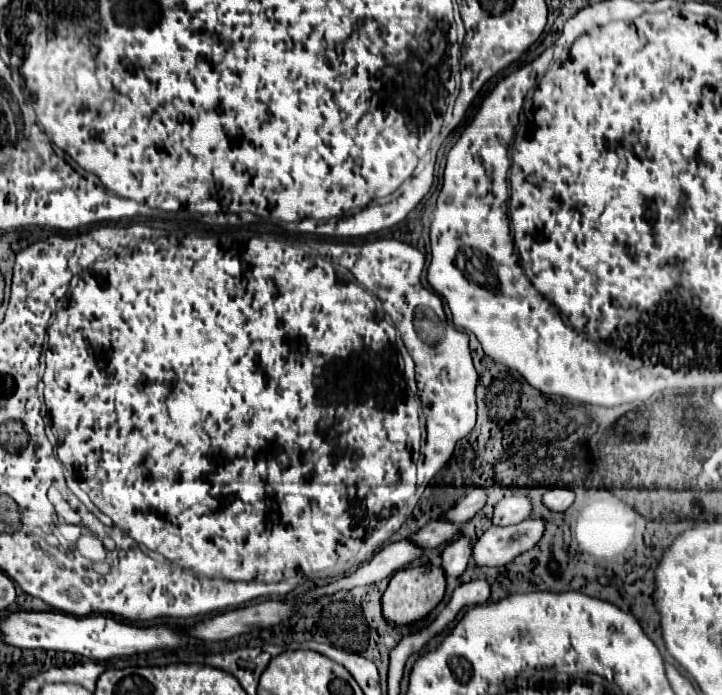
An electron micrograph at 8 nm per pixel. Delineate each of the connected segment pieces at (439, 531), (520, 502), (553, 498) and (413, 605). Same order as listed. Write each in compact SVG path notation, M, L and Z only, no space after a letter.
M441 519L437 521L429 521L423 529L419 529L417 533L409 535L407 539L423 549L435 549L447 541L451 541L455 535L459 535L459 525L455 523L445 523Z
M513 495L505 497L495 505L493 511L493 525L507 527L507 525L517 525L523 519L527 519L531 513L531 501L523 495Z
M551 489L543 495L543 505L553 513L563 513L565 509L571 507L573 499L575 499L575 493L569 489Z
M421 565L401 569L391 577L389 587L383 595L383 615L387 621L397 625L413 623L429 615L429 611L435 609L435 605L443 599L443 593L445 593L445 571L441 571L441 567Z

